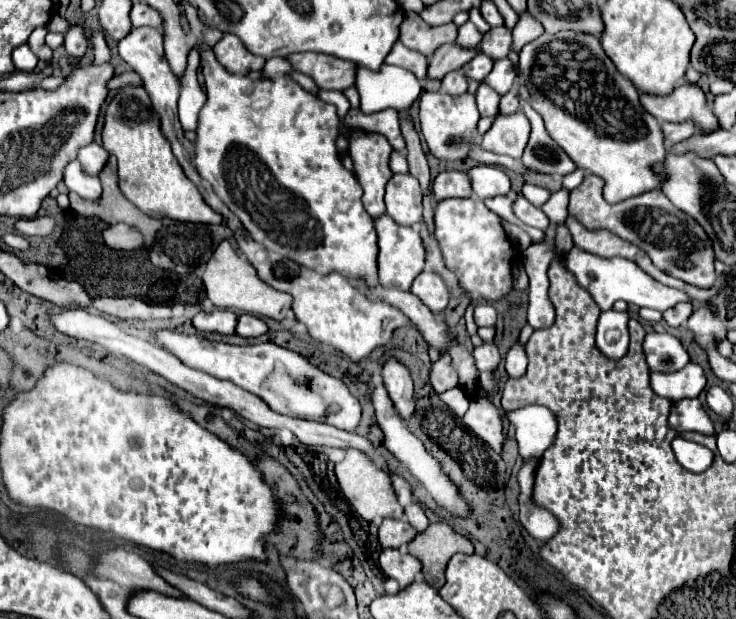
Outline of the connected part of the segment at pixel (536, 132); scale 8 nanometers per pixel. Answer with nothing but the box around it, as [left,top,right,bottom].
[519,98,576,174]

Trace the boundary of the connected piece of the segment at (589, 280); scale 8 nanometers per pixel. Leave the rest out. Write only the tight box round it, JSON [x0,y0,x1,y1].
[562,248,696,310]

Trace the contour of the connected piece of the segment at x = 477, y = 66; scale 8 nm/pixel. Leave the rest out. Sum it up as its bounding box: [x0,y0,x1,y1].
[462,54,494,82]

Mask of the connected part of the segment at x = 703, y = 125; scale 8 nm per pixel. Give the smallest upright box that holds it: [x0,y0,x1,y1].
[640,84,718,132]

